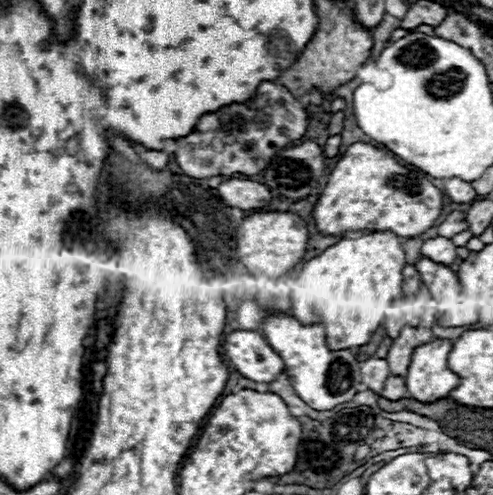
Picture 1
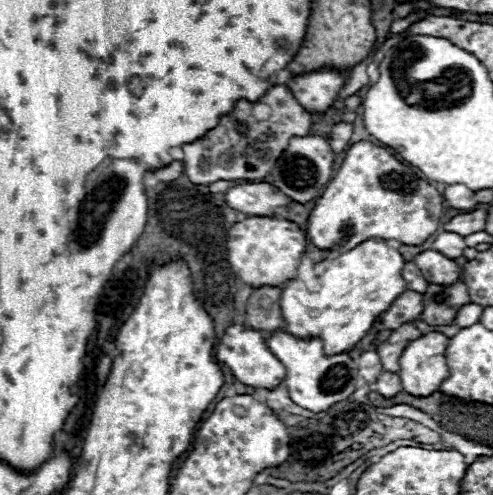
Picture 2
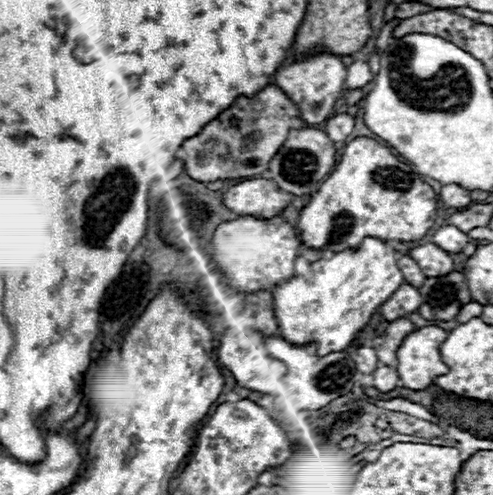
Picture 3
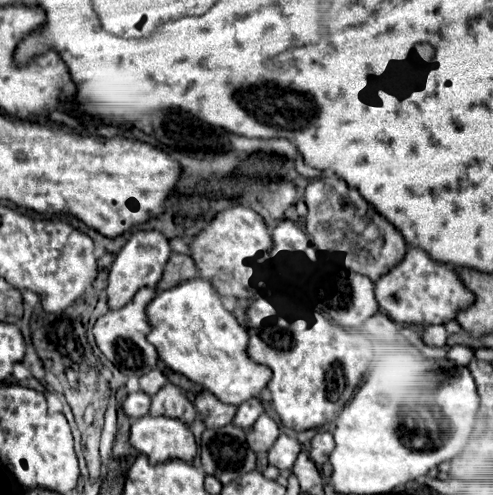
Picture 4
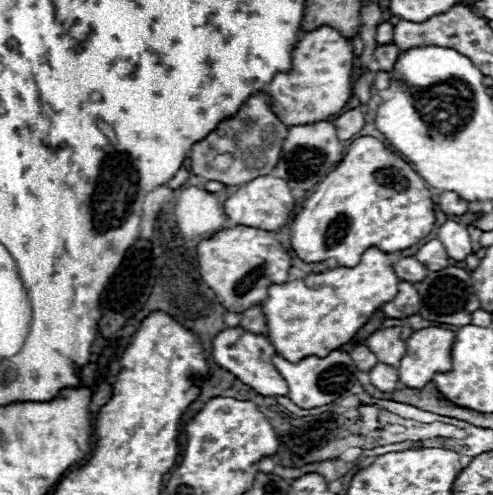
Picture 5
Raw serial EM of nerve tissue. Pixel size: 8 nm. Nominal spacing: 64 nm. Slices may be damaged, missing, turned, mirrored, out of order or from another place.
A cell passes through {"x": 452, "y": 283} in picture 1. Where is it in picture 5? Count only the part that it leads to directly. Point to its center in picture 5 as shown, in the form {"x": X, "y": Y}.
{"x": 433, "y": 255}

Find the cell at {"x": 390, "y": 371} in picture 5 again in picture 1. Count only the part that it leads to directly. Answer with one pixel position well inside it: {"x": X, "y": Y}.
{"x": 394, "y": 390}

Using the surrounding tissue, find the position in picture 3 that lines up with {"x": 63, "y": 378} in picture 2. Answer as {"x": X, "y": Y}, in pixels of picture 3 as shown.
{"x": 65, "y": 382}

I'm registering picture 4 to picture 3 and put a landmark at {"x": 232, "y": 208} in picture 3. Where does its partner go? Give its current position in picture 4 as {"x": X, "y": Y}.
{"x": 280, "y": 230}

